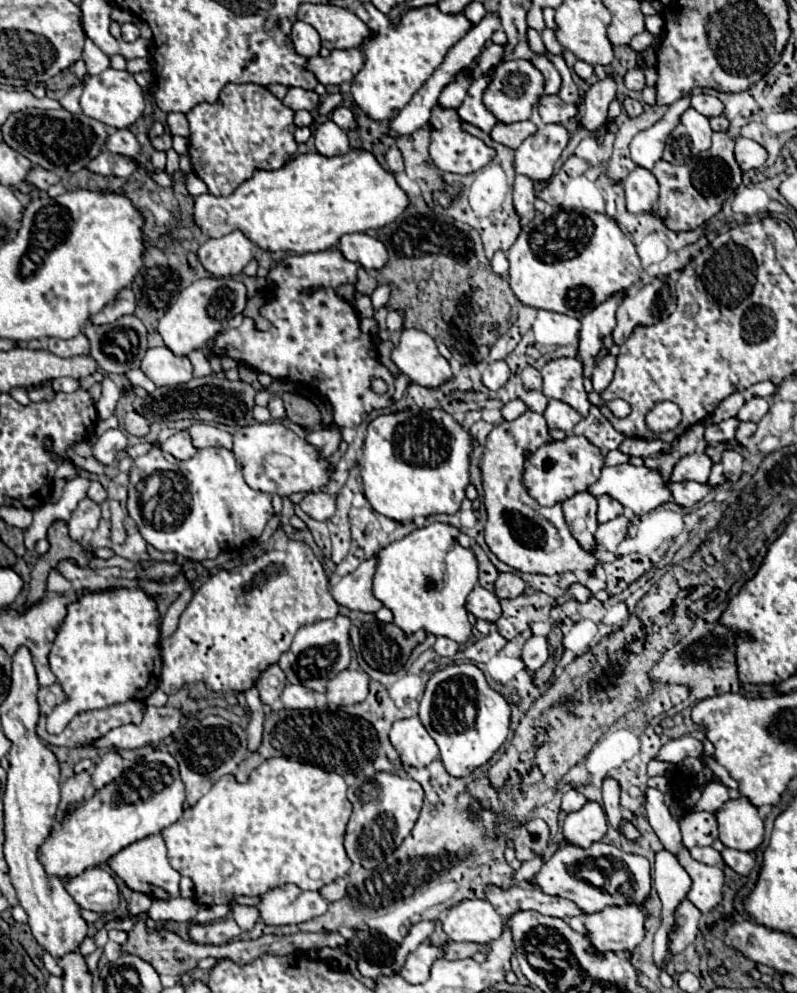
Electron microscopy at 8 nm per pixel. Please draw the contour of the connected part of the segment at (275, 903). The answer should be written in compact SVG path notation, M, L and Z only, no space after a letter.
M283 885L261 895L257 909L267 925L297 925L327 913L327 899L319 891L303 891L295 885Z

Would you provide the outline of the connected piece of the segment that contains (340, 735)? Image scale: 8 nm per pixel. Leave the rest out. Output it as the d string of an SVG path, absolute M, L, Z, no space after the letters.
M323 707L313 711L281 709L277 713L267 715L263 743L257 753L263 759L285 757L291 761L323 767L325 771L335 771L339 775L355 775L373 763L377 751L379 751L379 741L371 723L367 723L361 717L347 715L341 709Z

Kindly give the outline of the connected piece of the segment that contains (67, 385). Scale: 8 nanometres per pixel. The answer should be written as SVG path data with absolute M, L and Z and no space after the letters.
M63 377L63 379L55 379L51 381L51 387L55 391L65 391L65 393L73 393L79 389L79 383L75 379L69 379L69 377Z

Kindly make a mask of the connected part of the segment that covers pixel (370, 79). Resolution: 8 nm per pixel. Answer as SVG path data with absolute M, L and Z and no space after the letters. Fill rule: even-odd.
M371 2L361 4L355 13L369 29L377 31L377 35L361 45L367 61L363 69L355 75L351 95L355 99L355 105L377 121L395 119L395 115L399 115L399 111L411 101L413 93L431 77L435 67L443 61L449 47L457 43L471 27L471 23L463 15L443 15L437 5L407 11L399 27L393 27L385 14L377 11ZM421 29L429 29L429 35Z

